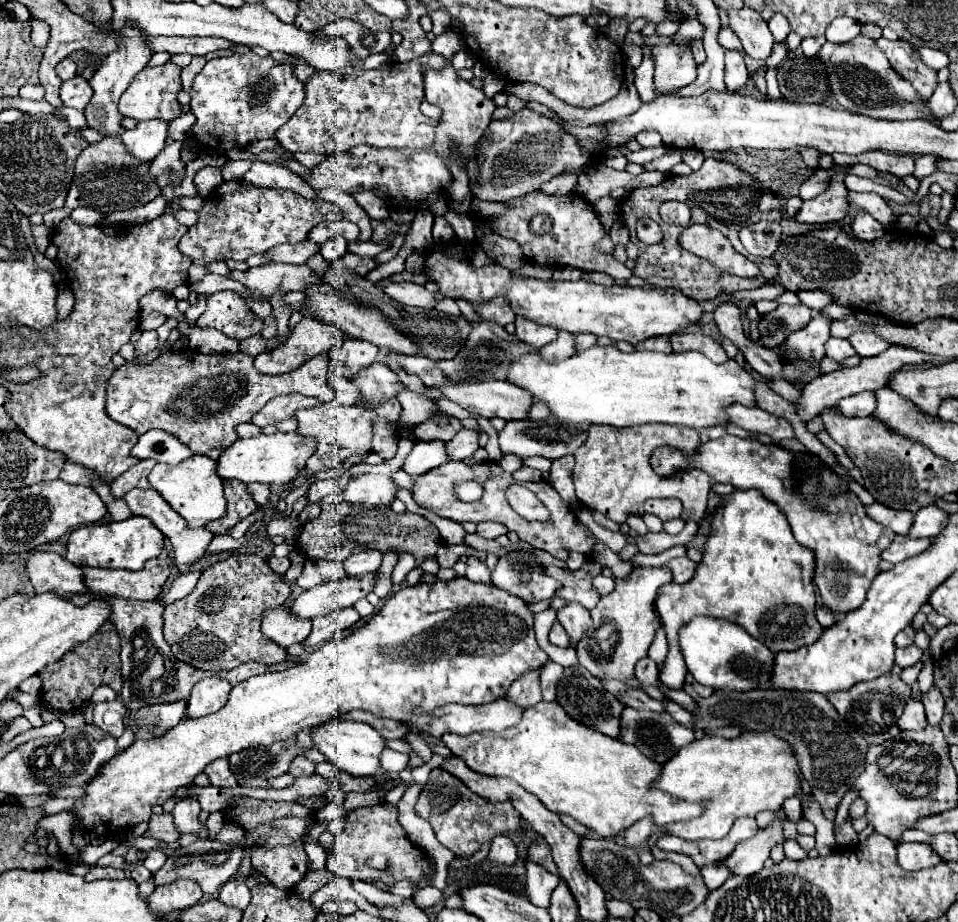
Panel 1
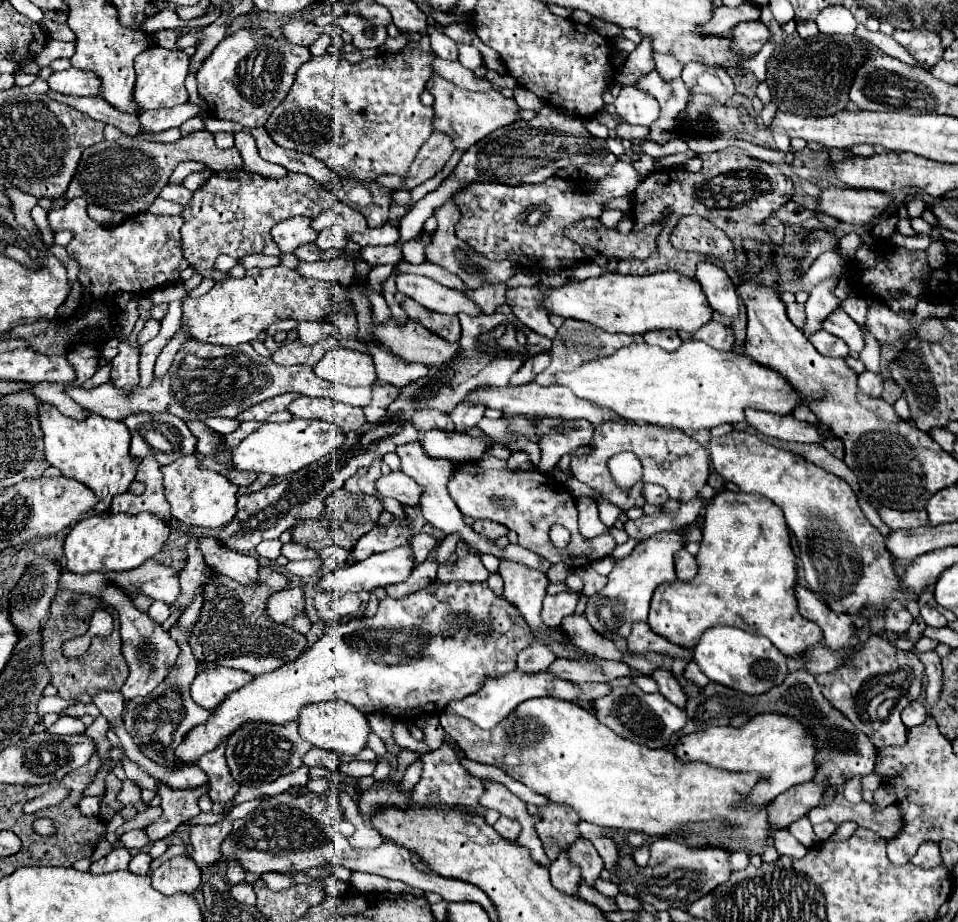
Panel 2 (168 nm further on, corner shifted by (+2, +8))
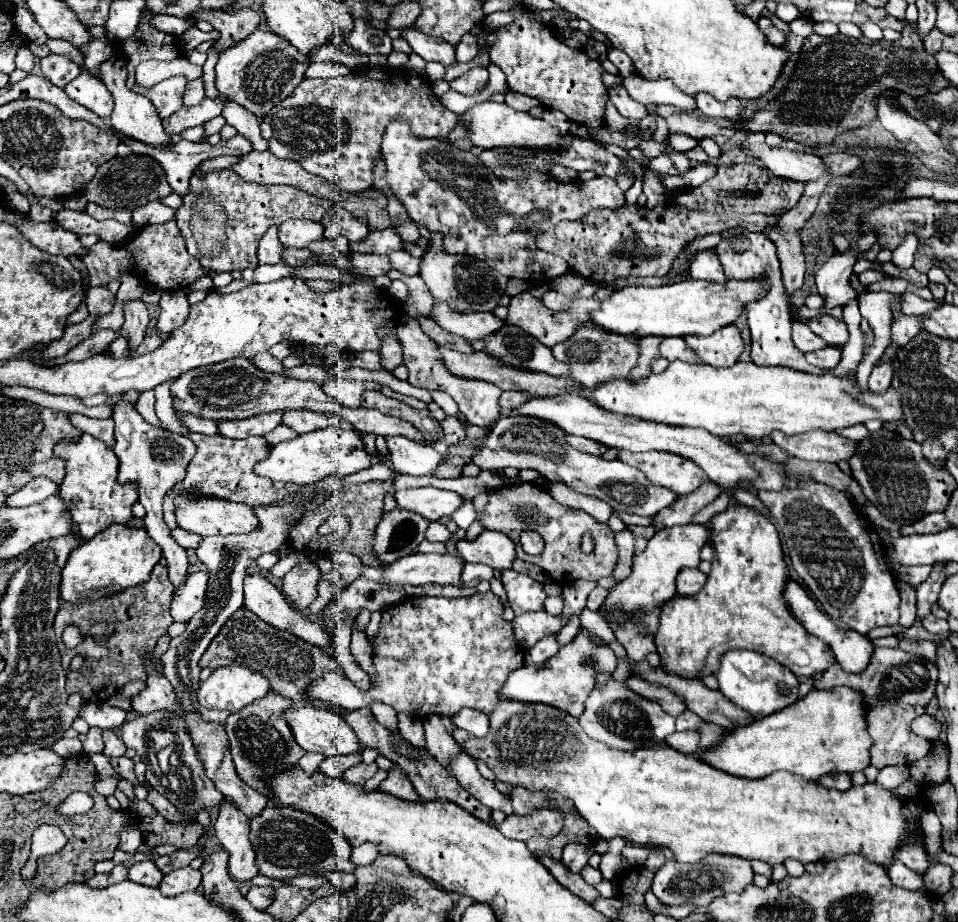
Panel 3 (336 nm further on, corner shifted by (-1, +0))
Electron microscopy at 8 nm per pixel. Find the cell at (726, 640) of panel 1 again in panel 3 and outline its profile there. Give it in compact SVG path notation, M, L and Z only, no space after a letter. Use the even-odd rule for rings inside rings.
M730 650L722 656L722 664L720 670L716 674L718 684L720 684L720 692L732 700L736 706L756 714L774 714L780 712L788 706L792 706L798 700L798 686L800 680L798 676L794 676L788 668L784 668L782 664L778 664L776 660L752 652L752 650Z

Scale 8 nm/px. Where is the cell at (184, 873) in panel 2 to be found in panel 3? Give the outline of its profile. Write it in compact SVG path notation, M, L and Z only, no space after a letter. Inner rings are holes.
M186 866L186 868L166 874L160 882L160 892L164 896L178 896L182 892L196 890L200 886L200 882L202 882L200 870L192 870L190 866Z

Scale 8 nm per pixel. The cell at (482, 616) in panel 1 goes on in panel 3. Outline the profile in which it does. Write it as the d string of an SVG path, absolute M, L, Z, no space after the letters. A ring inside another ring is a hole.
M492 592L474 594L468 598L406 598L382 612L380 632L374 638L374 666L378 680L372 682L372 690L358 692L358 688L344 674L326 672L320 680L314 680L314 684L308 686L308 696L312 700L342 706L344 710L364 708L378 700L392 706L396 712L408 712L420 720L430 714L452 718L460 708L492 712L508 674L524 666L524 652L512 636L511 623L502 618L503 609L500 599Z

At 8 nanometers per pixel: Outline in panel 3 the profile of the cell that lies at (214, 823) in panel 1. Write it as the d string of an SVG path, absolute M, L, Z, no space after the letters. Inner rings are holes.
M306 752L306 754L300 758L300 768L302 768L304 772L312 774L312 772L318 770L318 766L320 766L322 760L324 760L324 756L320 756L320 754L308 754L308 752Z

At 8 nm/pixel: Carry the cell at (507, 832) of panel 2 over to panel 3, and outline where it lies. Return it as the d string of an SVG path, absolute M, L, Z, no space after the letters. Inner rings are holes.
M540 808L532 814L510 814L506 820L498 826L498 830L506 838L516 840L528 840L532 836L556 836L564 826L564 818L560 814L560 808Z

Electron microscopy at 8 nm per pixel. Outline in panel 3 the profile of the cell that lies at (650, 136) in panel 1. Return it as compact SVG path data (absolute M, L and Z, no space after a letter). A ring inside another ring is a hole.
M622 84L608 88L608 98L610 98L610 102L614 104L614 108L616 108L622 116L626 116L626 118L640 118L640 120L642 120L642 118L646 116L646 106L640 106L640 102L632 100L632 98L628 96L628 92L624 90Z

